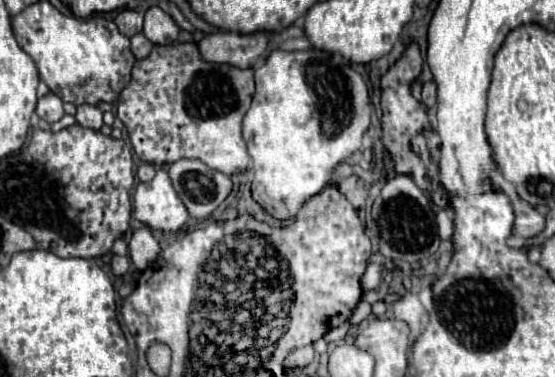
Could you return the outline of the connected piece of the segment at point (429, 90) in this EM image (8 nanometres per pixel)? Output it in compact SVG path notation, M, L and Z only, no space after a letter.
M426 81L422 85L422 101L426 107L434 107L436 105L436 83L434 81Z

